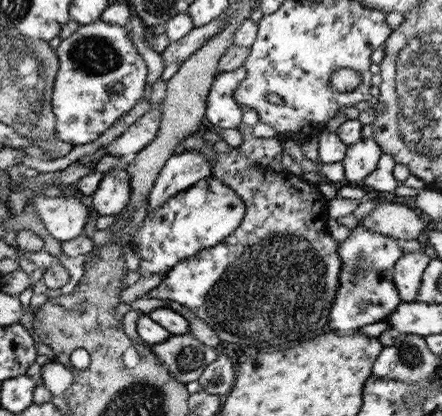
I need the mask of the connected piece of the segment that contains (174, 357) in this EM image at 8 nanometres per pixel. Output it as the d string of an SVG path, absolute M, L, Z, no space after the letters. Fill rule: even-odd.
M191 334L171 335L152 350L169 373L184 384L197 381L206 366L220 354L220 348L208 347Z

